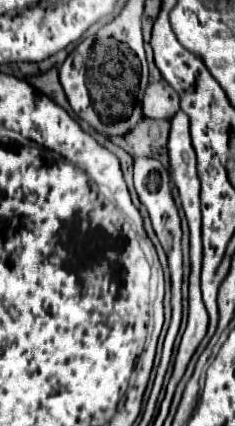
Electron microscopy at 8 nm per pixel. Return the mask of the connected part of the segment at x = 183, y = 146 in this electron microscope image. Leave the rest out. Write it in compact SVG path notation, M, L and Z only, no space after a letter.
M178 111L174 117L172 117L172 129L170 129L170 139L168 139L168 157L170 157L170 179L172 183L176 185L178 193L180 193L180 201L182 201L182 209L186 213L186 219L188 219L188 225L190 225L190 231L198 231L196 233L196 239L192 239L190 235L190 241L200 241L200 179L198 179L198 173L196 173L196 154L192 149L192 143L190 143L190 133L188 133L188 115Z

